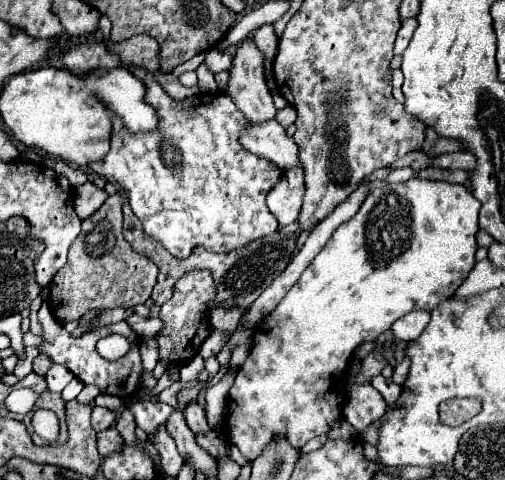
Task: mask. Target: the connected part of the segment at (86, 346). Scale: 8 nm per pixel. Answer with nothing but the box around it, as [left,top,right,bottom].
[39,301,143,399]

